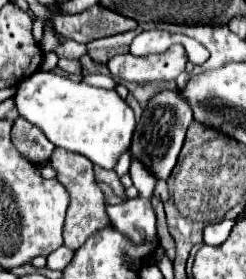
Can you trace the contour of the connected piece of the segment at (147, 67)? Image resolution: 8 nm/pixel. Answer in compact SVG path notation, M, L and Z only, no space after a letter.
M182 45L170 47L166 53L160 55L146 55L146 57L136 57L136 55L114 55L108 59L108 69L114 77L124 79L124 81L134 81L134 83L160 83L160 81L174 81L184 69L186 69L188 57Z

